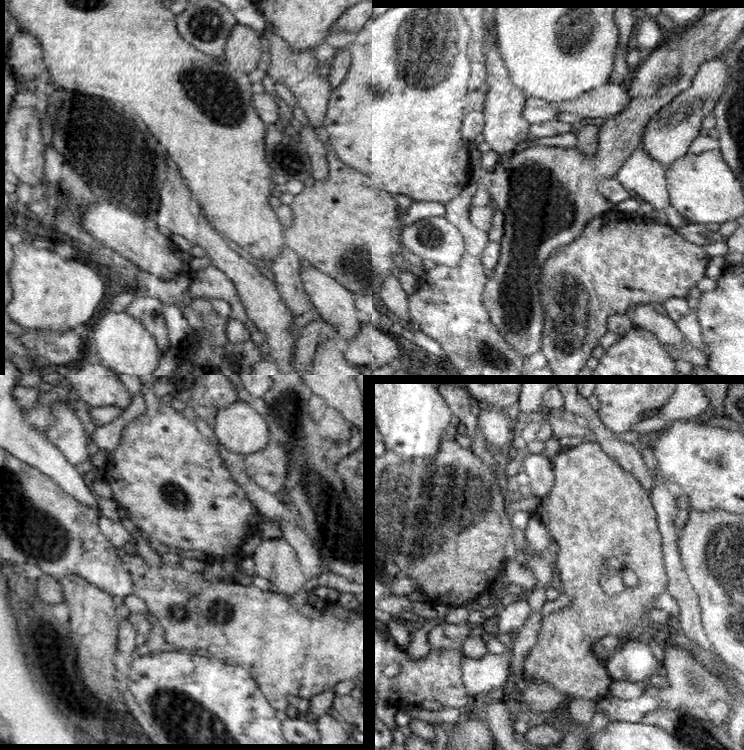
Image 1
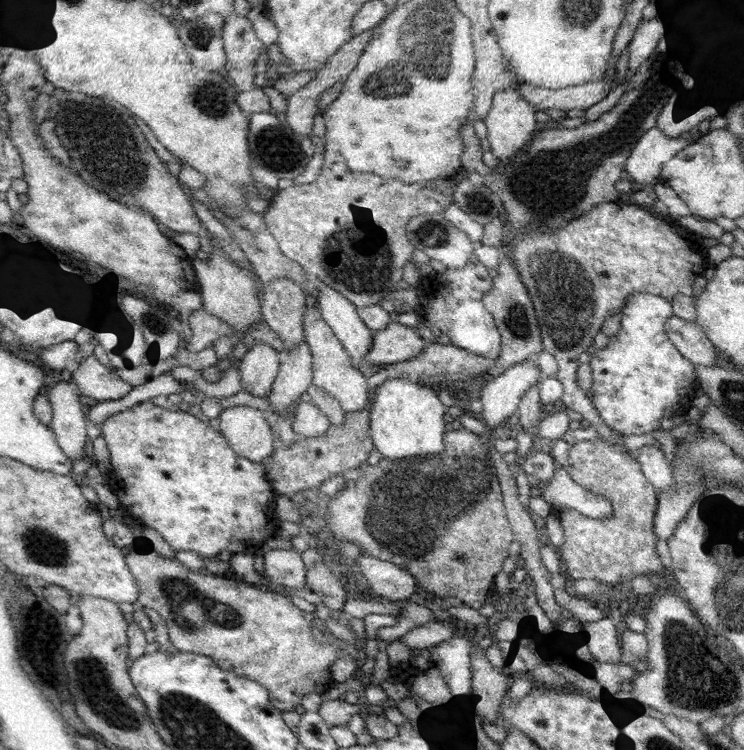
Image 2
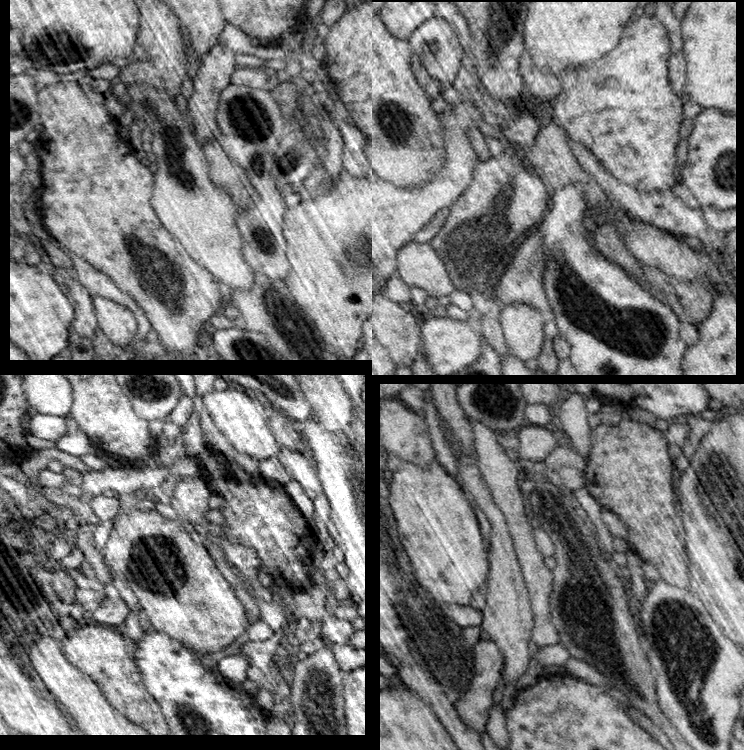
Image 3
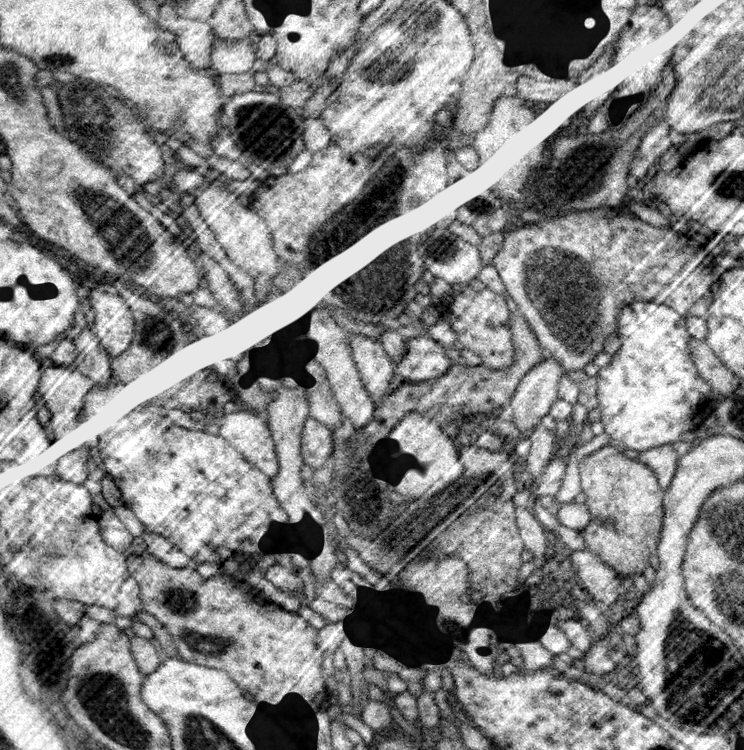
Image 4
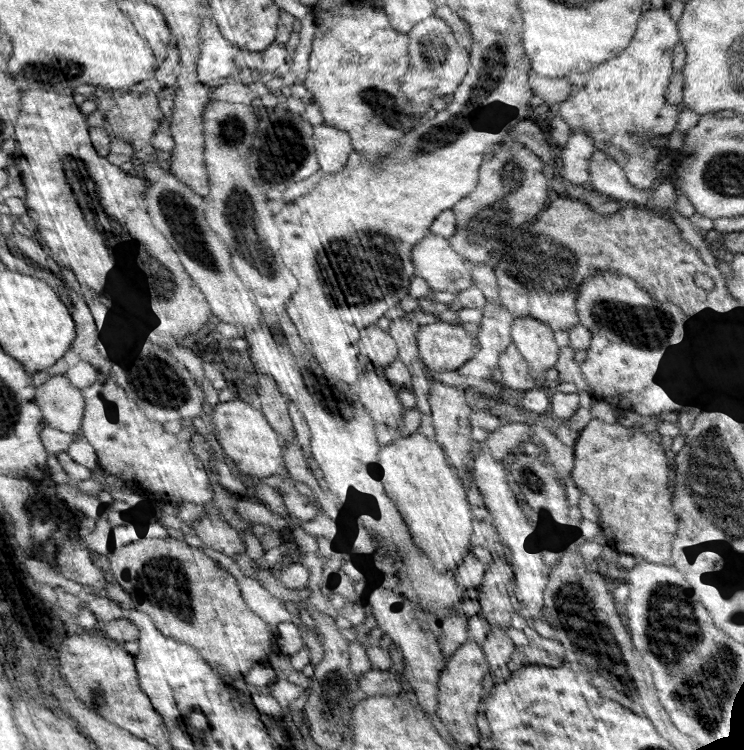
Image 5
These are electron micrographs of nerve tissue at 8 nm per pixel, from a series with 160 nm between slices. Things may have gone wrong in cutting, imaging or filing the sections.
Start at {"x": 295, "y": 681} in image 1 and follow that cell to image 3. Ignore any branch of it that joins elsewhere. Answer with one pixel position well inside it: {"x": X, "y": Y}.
{"x": 178, "y": 585}

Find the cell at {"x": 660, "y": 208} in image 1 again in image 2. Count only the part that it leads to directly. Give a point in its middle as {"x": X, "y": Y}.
{"x": 654, "y": 148}

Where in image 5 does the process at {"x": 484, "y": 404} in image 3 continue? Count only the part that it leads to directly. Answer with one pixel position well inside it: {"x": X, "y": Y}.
{"x": 484, "y": 372}

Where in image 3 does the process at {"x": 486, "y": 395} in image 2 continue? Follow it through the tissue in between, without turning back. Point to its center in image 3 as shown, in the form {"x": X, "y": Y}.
{"x": 522, "y": 327}

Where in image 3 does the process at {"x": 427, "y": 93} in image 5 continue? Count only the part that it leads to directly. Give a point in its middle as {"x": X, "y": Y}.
{"x": 437, "y": 46}

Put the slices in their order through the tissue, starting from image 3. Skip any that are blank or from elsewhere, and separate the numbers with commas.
3, 5, 4, 2, 1

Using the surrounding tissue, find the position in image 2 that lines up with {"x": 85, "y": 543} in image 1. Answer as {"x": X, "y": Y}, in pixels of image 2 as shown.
{"x": 94, "y": 550}

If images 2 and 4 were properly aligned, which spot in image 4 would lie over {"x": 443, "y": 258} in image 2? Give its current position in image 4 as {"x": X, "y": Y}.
{"x": 449, "y": 267}

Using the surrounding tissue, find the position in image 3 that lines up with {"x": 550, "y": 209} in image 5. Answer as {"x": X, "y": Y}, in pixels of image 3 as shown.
{"x": 541, "y": 211}

